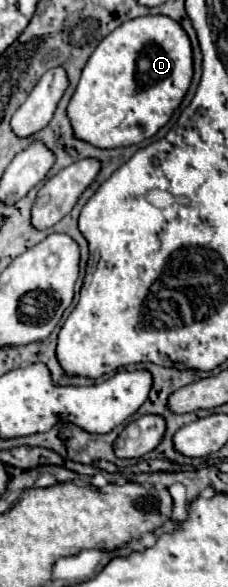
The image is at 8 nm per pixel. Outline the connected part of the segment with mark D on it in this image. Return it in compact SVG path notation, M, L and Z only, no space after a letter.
M139 16L117 26L91 54L67 114L75 136L99 146L139 144L165 126L183 102L193 78L193 50L187 32L169 16Z

